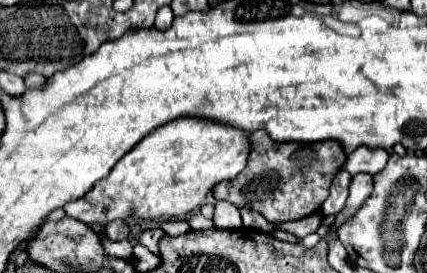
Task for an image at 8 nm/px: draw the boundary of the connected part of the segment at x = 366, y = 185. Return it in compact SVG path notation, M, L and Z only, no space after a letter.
M366 173L354 175L352 185L350 185L350 195L348 195L348 201L346 201L346 207L336 215L336 225L334 227L340 227L350 215L354 215L358 211L358 207L366 201L366 197L370 197L372 185L374 185L372 175L366 175Z

